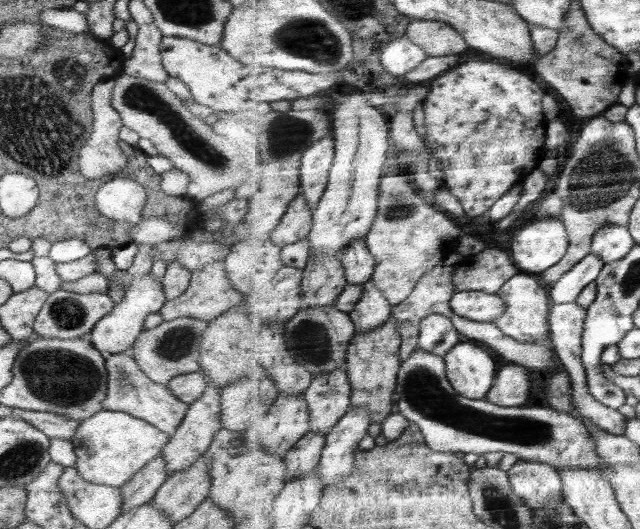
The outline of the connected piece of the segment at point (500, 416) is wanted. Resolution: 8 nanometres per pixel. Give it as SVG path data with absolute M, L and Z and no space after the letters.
M419 349L406 362L403 362L400 371L399 385L399 410L416 423L427 438L427 445L440 452L470 452L481 455L488 452L505 452L517 454L524 461L542 461L554 466L584 467L585 469L598 469L606 478L611 480L612 466L609 466L603 455L599 454L599 446L595 441L595 435L591 434L590 426L587 426L574 414L568 414L554 407L546 406L500 406L488 399L477 403L475 399L469 399L460 394L448 378L446 357L438 356L433 352Z

